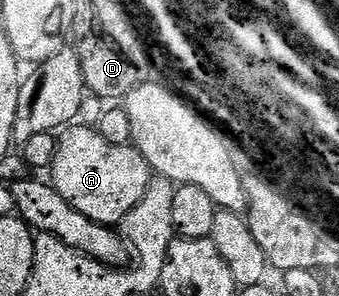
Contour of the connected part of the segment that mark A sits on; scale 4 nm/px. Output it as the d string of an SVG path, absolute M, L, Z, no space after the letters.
M78 125L61 131L56 156L48 171L49 181L76 212L102 226L117 227L146 198L152 181L150 165L137 146L110 144L93 125Z

